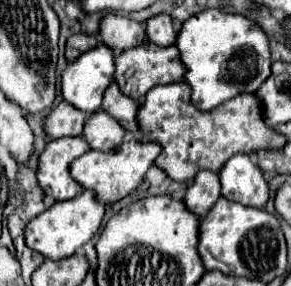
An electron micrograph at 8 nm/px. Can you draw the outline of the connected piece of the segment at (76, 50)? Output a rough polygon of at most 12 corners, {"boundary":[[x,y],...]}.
{"boundary":[[75,34],[67,40],[69,62],[97,46],[95,36]]}

